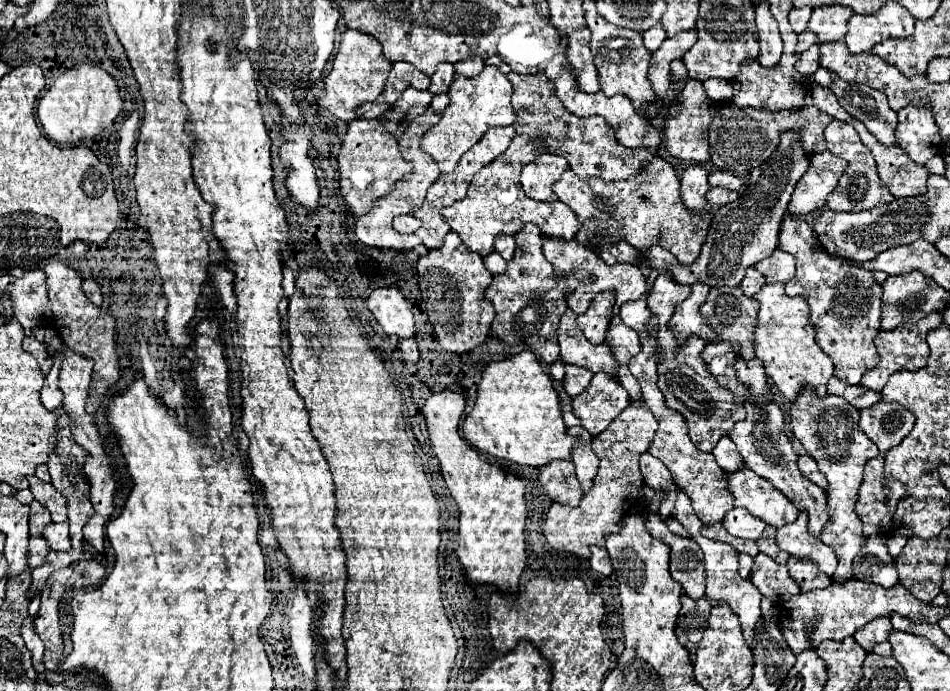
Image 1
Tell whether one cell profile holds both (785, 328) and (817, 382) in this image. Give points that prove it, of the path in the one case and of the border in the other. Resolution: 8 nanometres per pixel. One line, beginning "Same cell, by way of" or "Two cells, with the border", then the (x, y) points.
Same cell, by way of (815, 372)

